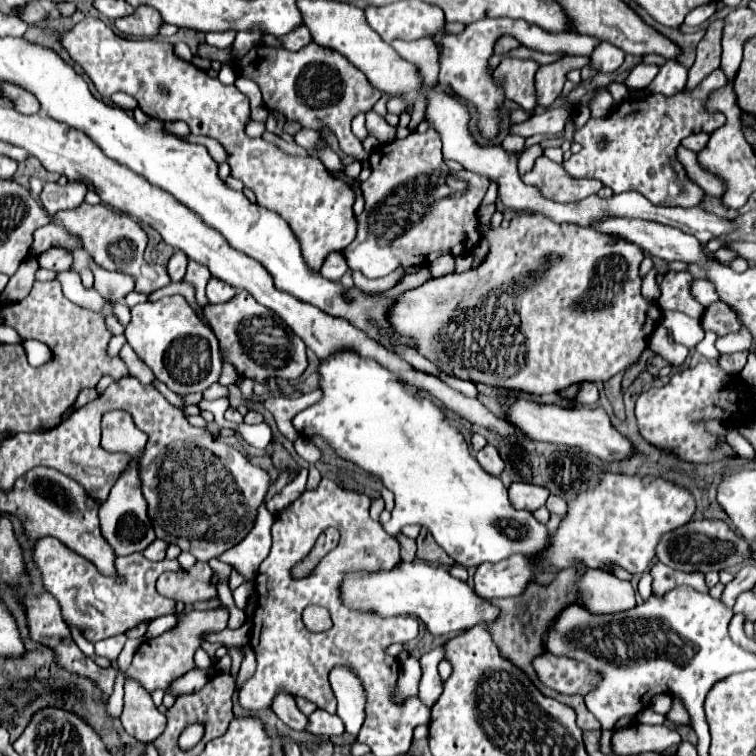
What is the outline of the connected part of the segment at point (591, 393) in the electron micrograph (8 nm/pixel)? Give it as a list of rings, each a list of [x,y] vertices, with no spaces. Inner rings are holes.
[[[582,383],[578,392],[577,398],[573,399],[572,402],[577,406],[581,404],[587,404],[596,402],[599,399],[598,388],[595,383]]]

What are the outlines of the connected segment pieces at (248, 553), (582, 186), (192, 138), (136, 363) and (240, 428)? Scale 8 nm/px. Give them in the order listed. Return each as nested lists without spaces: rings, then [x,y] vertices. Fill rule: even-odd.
[[[262,503],[258,507],[258,517],[254,521],[254,529],[246,535],[244,541],[234,545],[234,549],[228,549],[226,553],[222,553],[220,559],[234,565],[246,579],[256,577],[258,567],[266,559],[268,547],[272,545],[270,527],[272,527],[273,523],[274,515]]]
[[[538,157],[532,171],[522,175],[526,185],[534,185],[542,191],[542,195],[558,201],[558,203],[574,203],[586,199],[602,187],[596,179],[574,179],[570,177],[562,165],[550,161],[548,157]]]
[[[189,134],[188,136],[183,137],[182,139],[190,143],[204,145],[208,149],[210,156],[218,164],[226,162],[227,160],[227,153],[225,149],[217,140],[213,138],[207,137],[207,136],[195,136],[195,135]]]
[[[133,349],[132,353],[126,355],[126,359],[120,355],[127,364],[129,374],[137,378],[143,385],[147,385],[155,380],[156,378],[152,370],[136,355]],[[132,353],[134,353],[134,355],[132,355]]]
[[[222,421],[220,427],[228,427],[232,429],[234,433],[238,433],[246,443],[250,443],[252,447],[264,451],[272,439],[272,433],[270,433],[270,427],[266,423],[260,423],[260,425],[246,425],[246,423],[230,423],[230,421]]]

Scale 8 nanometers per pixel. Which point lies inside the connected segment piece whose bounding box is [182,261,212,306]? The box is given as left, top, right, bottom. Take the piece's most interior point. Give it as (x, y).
(197, 275)

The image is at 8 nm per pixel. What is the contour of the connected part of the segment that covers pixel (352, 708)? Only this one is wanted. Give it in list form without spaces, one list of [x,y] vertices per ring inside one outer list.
[[[336,665],[330,671],[330,687],[338,701],[336,715],[344,721],[344,727],[350,735],[356,735],[364,723],[364,707],[366,707],[366,691],[362,687],[362,679],[348,665]]]

